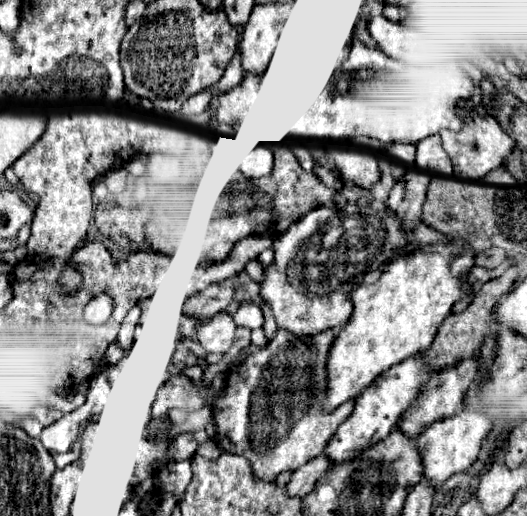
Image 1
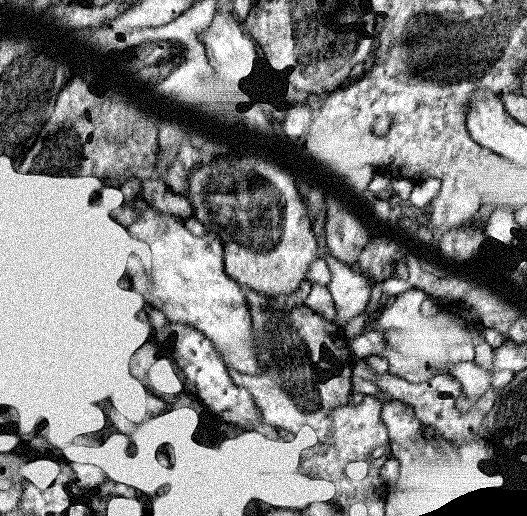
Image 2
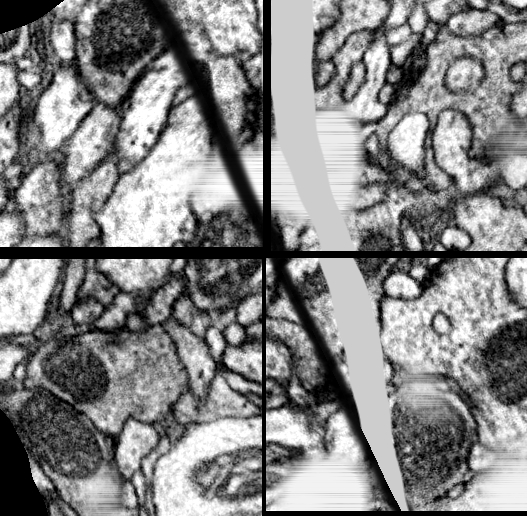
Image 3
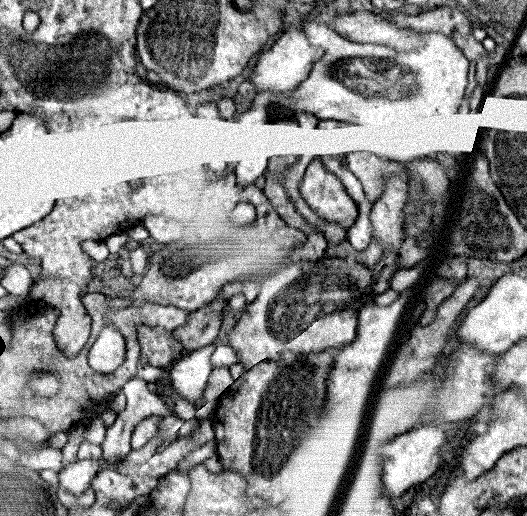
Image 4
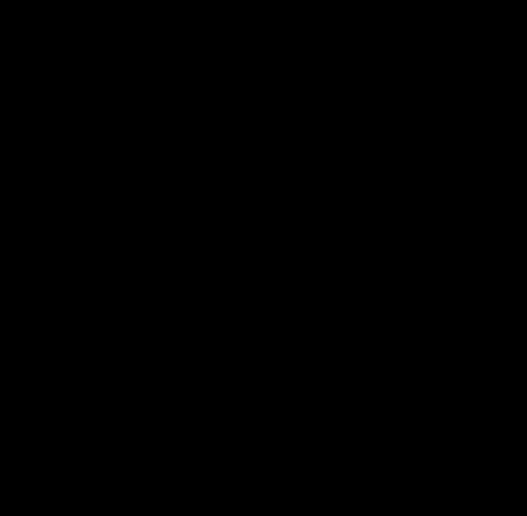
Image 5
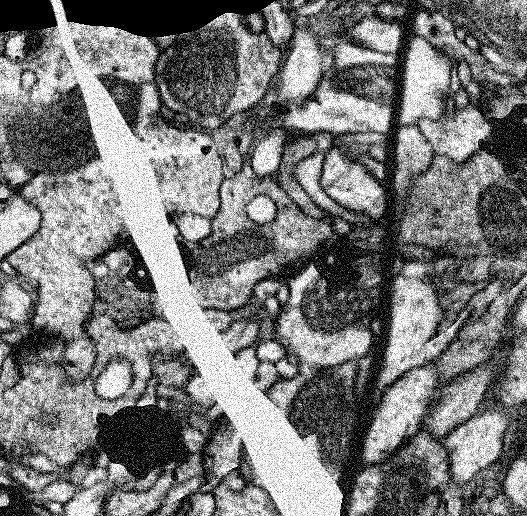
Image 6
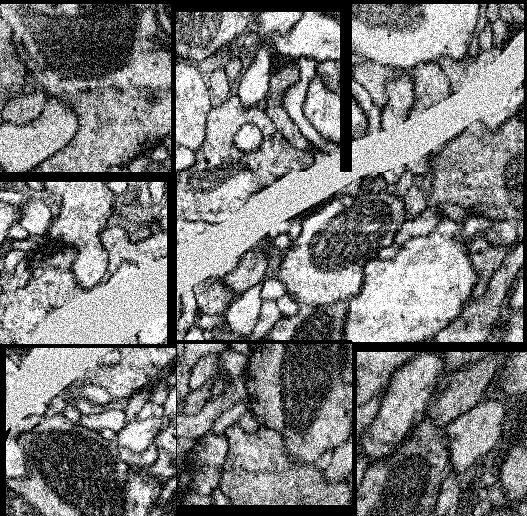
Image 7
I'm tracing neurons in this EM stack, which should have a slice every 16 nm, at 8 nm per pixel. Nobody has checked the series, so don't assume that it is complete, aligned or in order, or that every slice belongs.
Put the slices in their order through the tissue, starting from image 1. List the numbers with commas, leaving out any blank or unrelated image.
1, 6, 7, 4, 2, 3

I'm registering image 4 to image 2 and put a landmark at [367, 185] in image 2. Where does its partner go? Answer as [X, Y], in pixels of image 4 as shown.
[148, 233]

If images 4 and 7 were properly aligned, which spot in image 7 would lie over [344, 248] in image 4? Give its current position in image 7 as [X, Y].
[378, 184]

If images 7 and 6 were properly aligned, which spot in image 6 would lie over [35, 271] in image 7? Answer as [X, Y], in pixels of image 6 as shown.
[22, 367]

